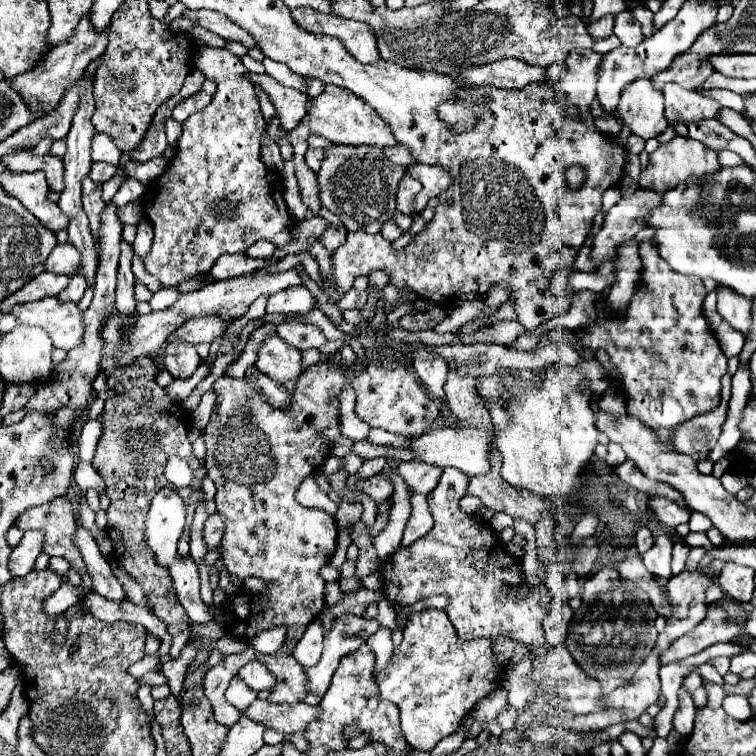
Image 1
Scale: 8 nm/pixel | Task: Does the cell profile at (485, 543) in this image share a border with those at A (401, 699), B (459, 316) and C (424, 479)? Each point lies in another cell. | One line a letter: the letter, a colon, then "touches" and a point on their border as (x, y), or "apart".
A: touches (461, 637)
B: apart
C: touches (437, 484)

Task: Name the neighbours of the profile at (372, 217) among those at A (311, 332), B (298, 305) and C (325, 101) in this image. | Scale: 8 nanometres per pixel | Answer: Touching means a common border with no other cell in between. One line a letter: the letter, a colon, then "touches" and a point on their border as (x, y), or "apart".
A: apart
B: apart
C: touches (357, 145)

